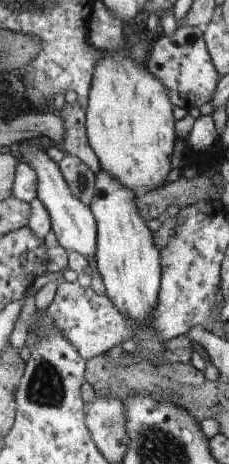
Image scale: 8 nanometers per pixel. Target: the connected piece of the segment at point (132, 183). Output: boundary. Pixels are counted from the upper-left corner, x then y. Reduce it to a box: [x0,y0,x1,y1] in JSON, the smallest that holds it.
[85,50,175,192]

